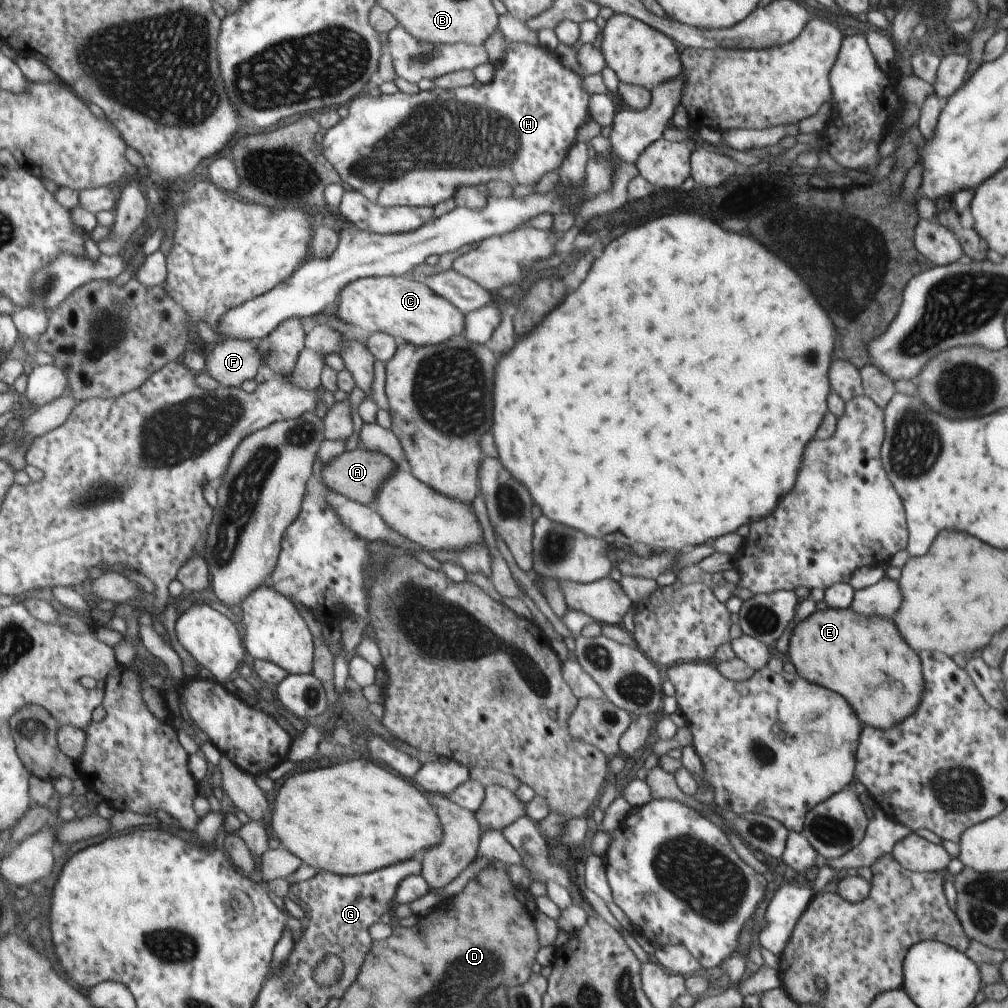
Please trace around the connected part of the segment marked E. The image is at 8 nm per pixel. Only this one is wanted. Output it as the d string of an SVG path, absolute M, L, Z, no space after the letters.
M818 610L793 628L792 636L789 636L788 656L802 678L844 694L844 698L848 698L848 702L852 702L852 706L860 710L860 718L864 718L866 728L872 726L878 730L888 730L911 717L922 705L923 695L926 693L923 664L920 664L918 654L900 638L894 624L893 620L884 617L858 616L852 610Z

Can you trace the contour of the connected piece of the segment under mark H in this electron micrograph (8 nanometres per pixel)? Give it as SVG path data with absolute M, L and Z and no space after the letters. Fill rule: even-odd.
M509 42L506 44L503 59L496 68L494 79L490 83L478 86L478 88L474 84L454 90L442 90L435 87L433 90L419 91L416 94L397 92L382 94L378 97L371 97L367 93L360 95L360 98L351 102L349 115L327 131L322 145L326 158L339 170L343 182L350 184L354 191L361 192L373 204L397 209L403 207L428 208L428 206L436 206L452 200L454 194L463 186L477 186L485 183L491 187L495 182L504 182L504 184L508 184L508 192L518 184L534 188L548 172L560 170L568 148L576 140L578 126L584 124L588 118L588 102L590 102L590 94L586 90L580 92L580 76L576 72L572 72L570 68L566 68L552 52L548 52L546 47L526 44L526 42Z

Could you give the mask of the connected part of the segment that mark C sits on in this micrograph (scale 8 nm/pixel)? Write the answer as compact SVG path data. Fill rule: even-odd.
M409 276L359 278L346 286L337 306L339 318L352 324L354 328L361 328L368 334L386 332L399 343L409 343L417 347L452 341L462 337L467 329L467 316L454 303L436 294L422 279Z

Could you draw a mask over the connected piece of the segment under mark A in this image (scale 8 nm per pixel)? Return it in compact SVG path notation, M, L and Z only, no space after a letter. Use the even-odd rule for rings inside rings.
M358 448L332 460L328 466L324 467L323 478L332 490L344 494L362 506L373 506L376 497L379 496L380 486L384 486L384 482L388 482L388 478L392 478L392 474L396 474L398 467L396 460L388 458L388 454Z

